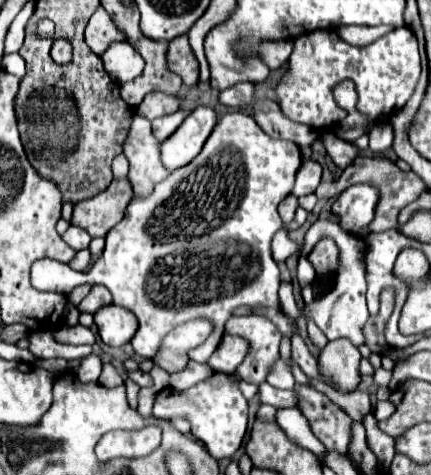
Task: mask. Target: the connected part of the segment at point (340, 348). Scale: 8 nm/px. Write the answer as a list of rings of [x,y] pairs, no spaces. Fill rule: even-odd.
[[[340,338],[328,342],[320,354],[320,370],[326,378],[332,378],[344,392],[352,392],[360,384],[360,350],[348,340]]]

